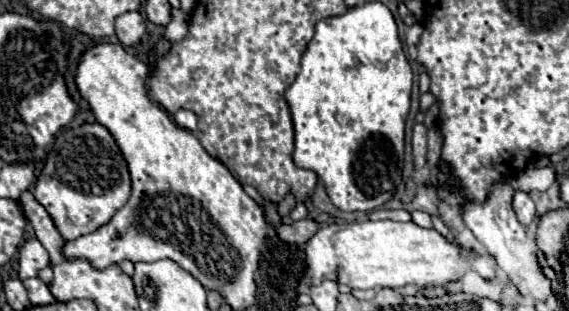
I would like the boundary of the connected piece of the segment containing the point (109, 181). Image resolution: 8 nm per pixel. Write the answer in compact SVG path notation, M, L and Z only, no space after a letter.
M83 123L55 137L33 195L47 209L63 239L73 241L109 223L113 213L127 203L131 175L113 135L99 123Z

